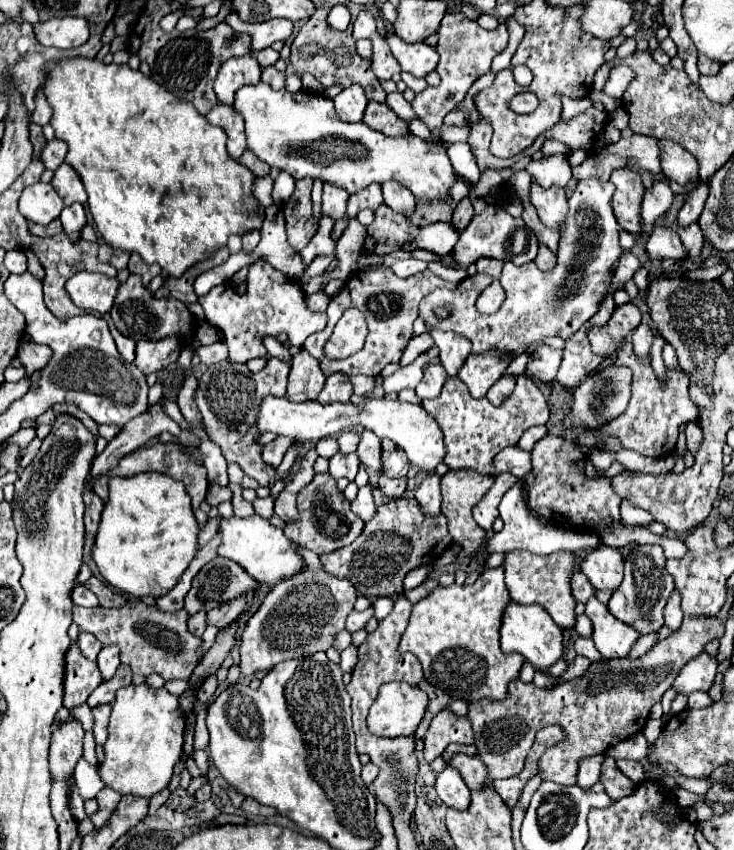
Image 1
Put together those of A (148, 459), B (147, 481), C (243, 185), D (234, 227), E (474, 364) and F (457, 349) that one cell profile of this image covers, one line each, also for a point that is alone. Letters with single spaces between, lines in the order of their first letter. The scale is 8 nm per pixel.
A
B
C D
E
F

